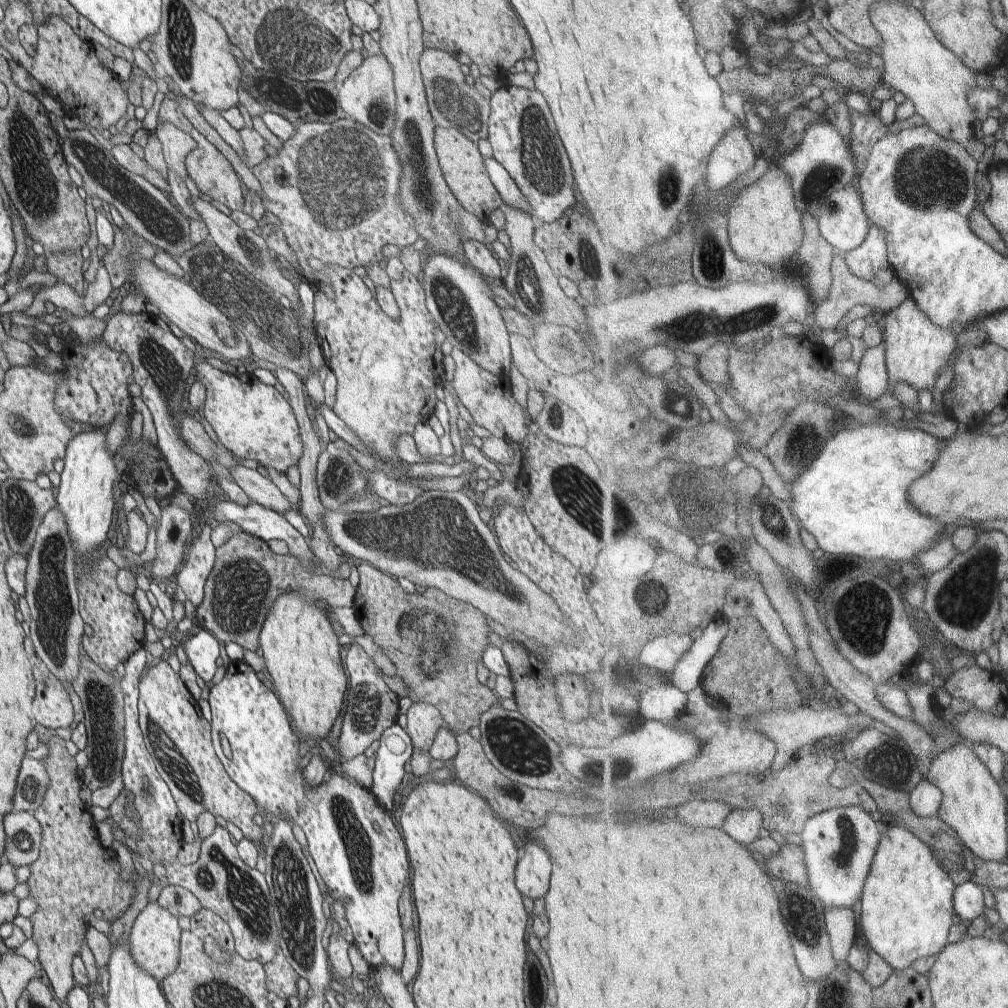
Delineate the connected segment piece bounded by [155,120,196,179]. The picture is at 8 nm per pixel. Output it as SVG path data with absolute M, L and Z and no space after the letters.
M168 120L158 124L155 134L162 142L167 168L173 169L180 178L185 179L187 177L186 155L196 146L194 138Z

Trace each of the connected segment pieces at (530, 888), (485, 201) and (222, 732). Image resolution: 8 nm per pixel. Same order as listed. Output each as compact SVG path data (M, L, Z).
M530 837L523 845L524 856L518 859L515 868L516 888L523 896L534 900L544 898L549 889L552 861L547 850Z
M437 124L434 142L444 180L452 194L455 194L456 200L464 206L464 210L475 214L481 221L488 222L490 214L502 206L503 200L490 180L484 157L478 151L477 144L457 128L442 128Z
M244 660L232 661L227 667L222 681L213 685L210 689L208 702L212 713L211 726L214 750L216 751L220 762L224 765L228 776L236 782L246 794L252 796L262 813L268 814L269 817L276 816L280 819L291 820L292 823L294 822L302 827L308 841L308 852L310 853L310 856L312 856L311 860L314 860L313 864L316 864L316 868L318 869L322 880L324 880L326 888L328 888L328 896L326 898L329 899L331 903L338 900L338 902L344 904L346 918L350 928L352 928L355 945L366 959L366 962L371 966L371 969L378 966L390 966L390 968L400 971L405 958L405 948L402 924L400 923L400 914L398 913L398 901L402 895L405 882L410 880L409 870L411 866L410 861L408 860L404 839L400 835L400 832L398 832L398 828L396 828L394 822L392 822L390 814L376 802L376 797L372 794L372 791L366 787L362 788L362 786L358 786L358 783L354 784L354 782L350 782L350 780L347 780L338 770L333 771L331 778L329 778L330 780L324 780L318 785L309 784L302 778L304 768L299 768L302 760L302 757L299 755L299 749L300 742L303 738L295 732L291 721L289 720L289 716L286 714L286 710L284 710L284 706L282 705L282 702L280 702L278 696L263 684L256 673L257 672L244 662Z

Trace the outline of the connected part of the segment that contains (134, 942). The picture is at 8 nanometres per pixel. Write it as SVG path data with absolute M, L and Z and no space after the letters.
M158 901L150 902L137 916L131 930L128 950L134 958L134 962L146 970L156 982L161 983L164 978L170 976L178 966L180 960L181 929L178 925L178 917L169 910L164 910Z

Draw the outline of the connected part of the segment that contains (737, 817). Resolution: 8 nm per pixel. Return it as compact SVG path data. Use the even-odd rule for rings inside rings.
M744 807L734 810L724 826L736 840L744 844L752 844L762 836L762 828L766 827L766 816L762 809Z

